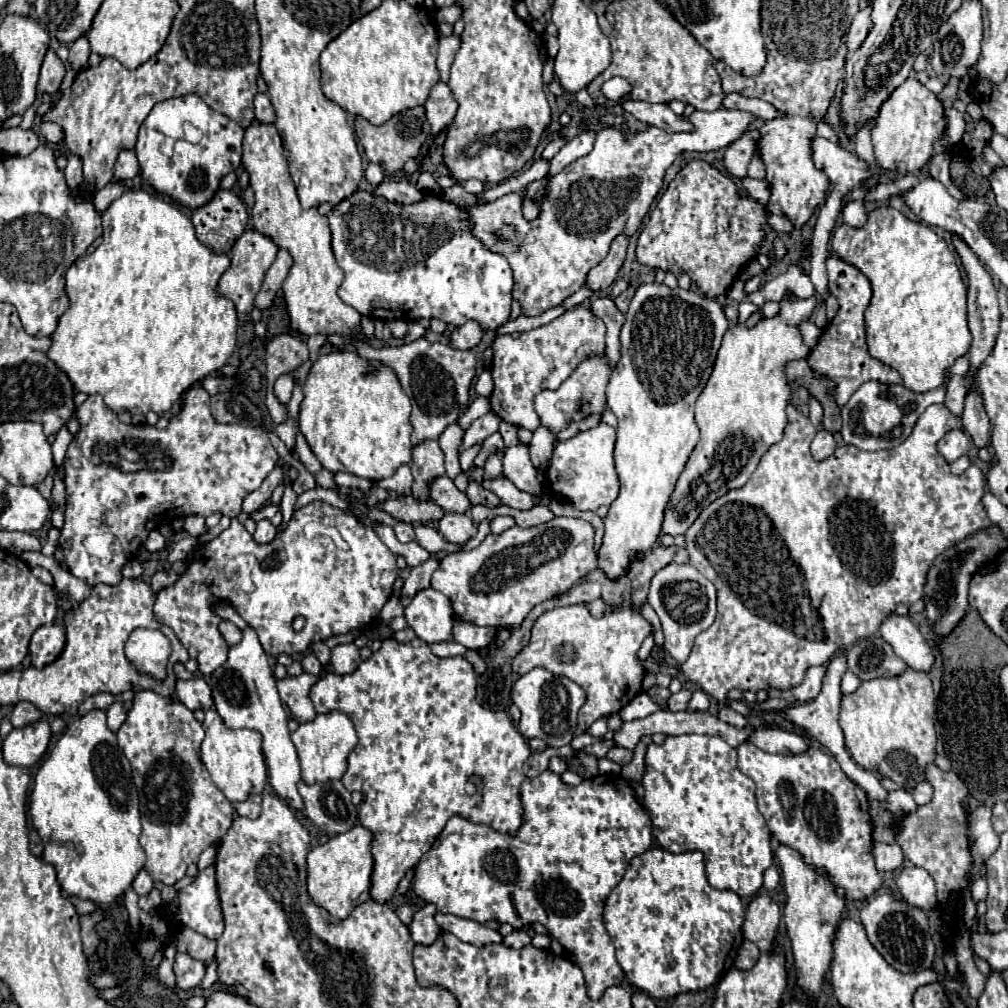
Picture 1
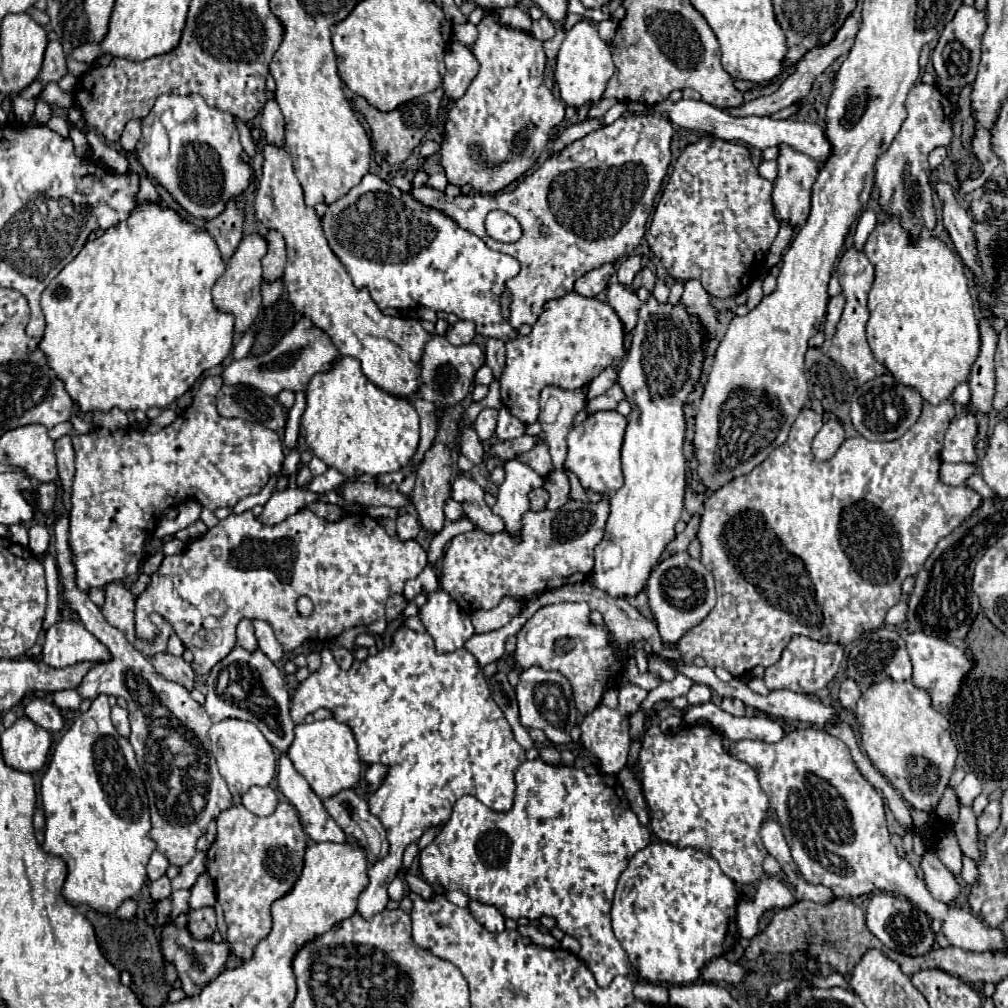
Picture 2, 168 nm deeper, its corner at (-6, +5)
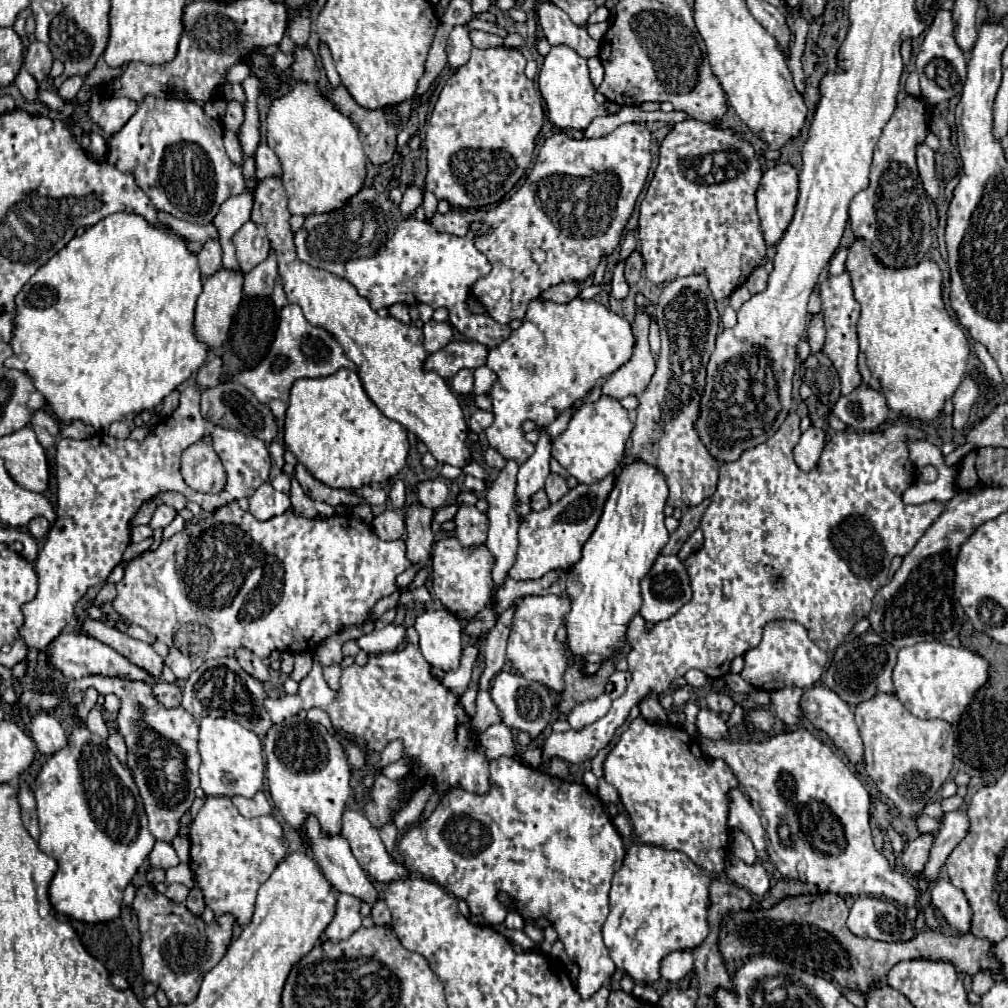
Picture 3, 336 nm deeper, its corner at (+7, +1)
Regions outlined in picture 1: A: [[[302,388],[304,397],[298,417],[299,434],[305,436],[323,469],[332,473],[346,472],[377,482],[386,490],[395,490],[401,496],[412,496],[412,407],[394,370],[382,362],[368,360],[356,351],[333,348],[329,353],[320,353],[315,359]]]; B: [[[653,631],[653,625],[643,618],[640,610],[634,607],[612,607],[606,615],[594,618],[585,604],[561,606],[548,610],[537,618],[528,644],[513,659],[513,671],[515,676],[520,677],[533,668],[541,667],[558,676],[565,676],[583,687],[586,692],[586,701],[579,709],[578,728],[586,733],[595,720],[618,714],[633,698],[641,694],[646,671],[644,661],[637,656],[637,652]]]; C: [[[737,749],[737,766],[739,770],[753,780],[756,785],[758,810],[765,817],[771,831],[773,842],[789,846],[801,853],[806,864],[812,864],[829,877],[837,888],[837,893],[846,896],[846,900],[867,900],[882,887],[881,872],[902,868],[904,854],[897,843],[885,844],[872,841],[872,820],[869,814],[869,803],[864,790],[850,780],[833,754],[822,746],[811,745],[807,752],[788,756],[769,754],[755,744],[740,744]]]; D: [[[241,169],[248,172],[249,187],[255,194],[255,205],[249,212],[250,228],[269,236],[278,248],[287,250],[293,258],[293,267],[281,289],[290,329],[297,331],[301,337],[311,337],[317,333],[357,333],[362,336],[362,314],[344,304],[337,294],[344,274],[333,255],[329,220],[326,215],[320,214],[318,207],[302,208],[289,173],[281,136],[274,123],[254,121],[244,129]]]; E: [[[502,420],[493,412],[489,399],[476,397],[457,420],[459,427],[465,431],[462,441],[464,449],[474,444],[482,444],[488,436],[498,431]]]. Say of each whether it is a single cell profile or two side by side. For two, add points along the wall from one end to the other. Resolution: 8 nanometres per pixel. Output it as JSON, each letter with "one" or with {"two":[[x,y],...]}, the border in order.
{"A":{"two":[[409,465],[401,465],[389,477],[377,482]]},"B":"one","C":{"two":[[872,841],[869,850],[875,867],[880,873]]},"D":"one","E":{"two":[[492,409],[477,417],[465,431]]}}

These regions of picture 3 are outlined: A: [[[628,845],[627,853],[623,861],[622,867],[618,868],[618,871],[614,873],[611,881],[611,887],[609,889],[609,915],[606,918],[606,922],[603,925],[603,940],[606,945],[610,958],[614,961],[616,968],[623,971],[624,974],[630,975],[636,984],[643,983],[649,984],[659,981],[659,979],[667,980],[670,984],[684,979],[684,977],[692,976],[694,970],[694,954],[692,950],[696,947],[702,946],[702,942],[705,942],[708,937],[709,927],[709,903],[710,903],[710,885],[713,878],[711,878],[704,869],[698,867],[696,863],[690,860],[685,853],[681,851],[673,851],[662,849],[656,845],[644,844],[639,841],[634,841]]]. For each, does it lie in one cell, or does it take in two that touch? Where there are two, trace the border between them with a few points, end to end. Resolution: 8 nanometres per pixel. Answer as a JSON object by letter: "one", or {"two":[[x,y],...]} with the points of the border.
{"A":{"two":[[691,950],[675,950],[668,954],[660,964],[661,978]]}}

